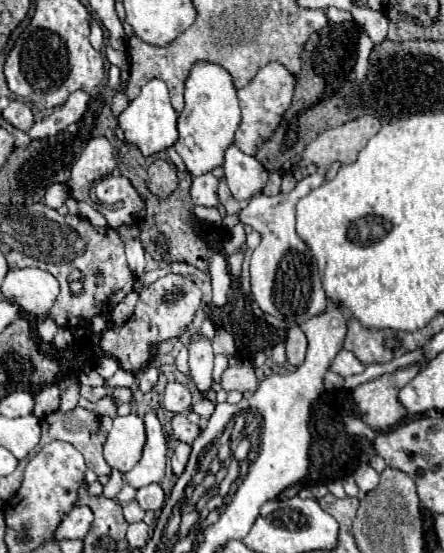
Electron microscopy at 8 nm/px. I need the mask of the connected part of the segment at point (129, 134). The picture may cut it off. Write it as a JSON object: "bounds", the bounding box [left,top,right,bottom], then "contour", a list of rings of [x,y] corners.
{"bounds":[118,79,178,157],"contour":[[[152,79],[142,87],[142,93],[134,101],[130,101],[128,109],[124,113],[120,113],[118,125],[122,127],[126,141],[136,145],[142,151],[142,155],[148,157],[148,155],[166,151],[168,147],[172,147],[176,143],[176,139],[178,139],[176,119],[178,119],[178,113],[170,105],[170,95],[168,95],[166,83],[160,79]]]}

